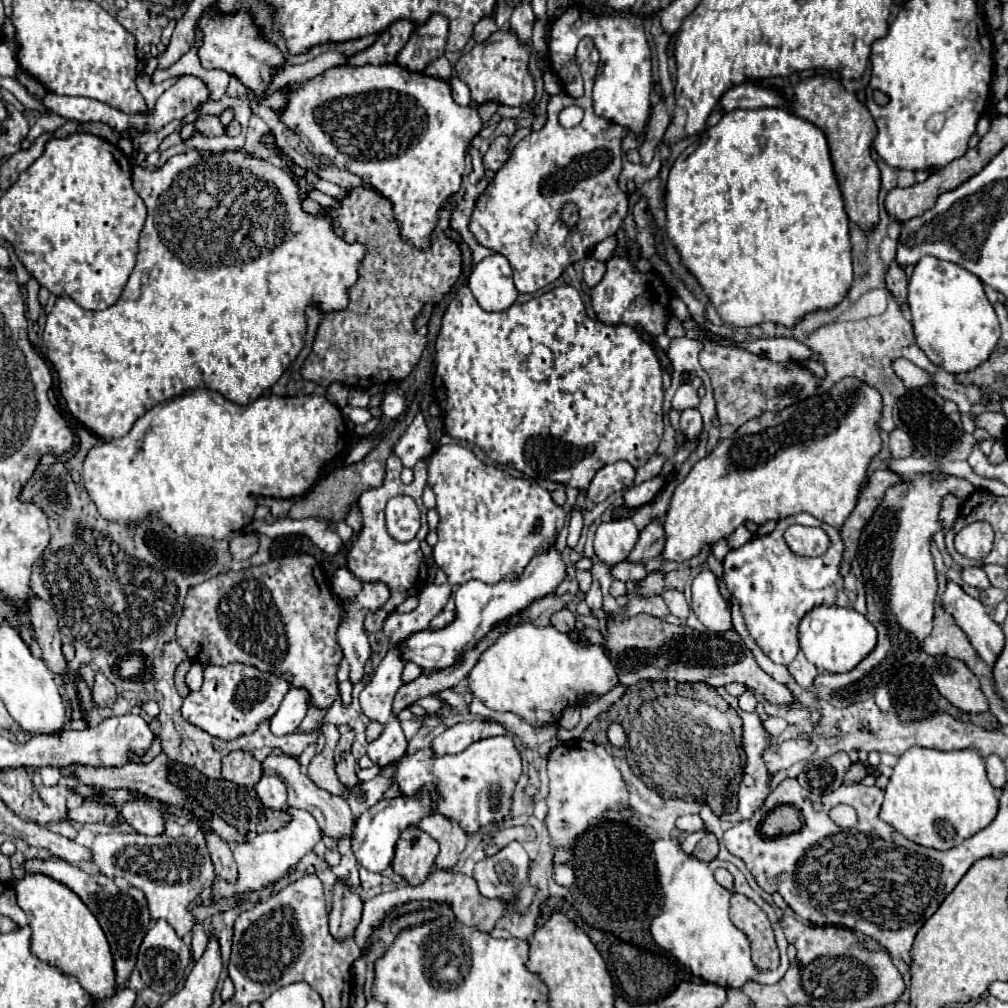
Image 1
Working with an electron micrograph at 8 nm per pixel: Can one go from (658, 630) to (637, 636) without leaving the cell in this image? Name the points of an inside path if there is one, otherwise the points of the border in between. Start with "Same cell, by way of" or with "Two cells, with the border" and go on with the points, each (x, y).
Same cell, by way of (651, 643)

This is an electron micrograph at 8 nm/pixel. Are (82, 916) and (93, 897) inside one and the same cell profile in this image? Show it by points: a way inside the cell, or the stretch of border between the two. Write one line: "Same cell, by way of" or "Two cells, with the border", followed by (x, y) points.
Two cells, with the border (57, 881), (64, 883), (66, 887), (72, 889), (86, 904), (86, 907), (92, 911), (110, 945)

